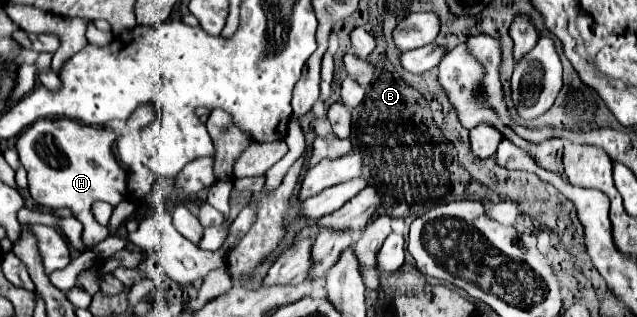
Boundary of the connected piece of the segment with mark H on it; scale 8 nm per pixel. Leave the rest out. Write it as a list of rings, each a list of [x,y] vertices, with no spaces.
[[[39,119],[17,141],[19,161],[27,171],[31,197],[47,211],[71,209],[83,223],[86,251],[109,235],[109,229],[93,219],[91,205],[95,201],[119,205],[127,197],[127,173],[113,153],[119,137],[115,129],[91,127],[73,119]]]

